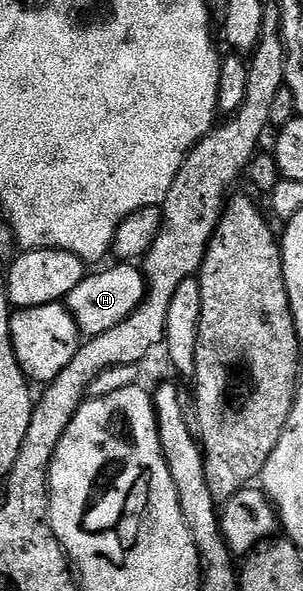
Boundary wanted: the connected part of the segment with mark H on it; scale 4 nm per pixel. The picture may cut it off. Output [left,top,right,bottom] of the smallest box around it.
[65,264,147,339]

